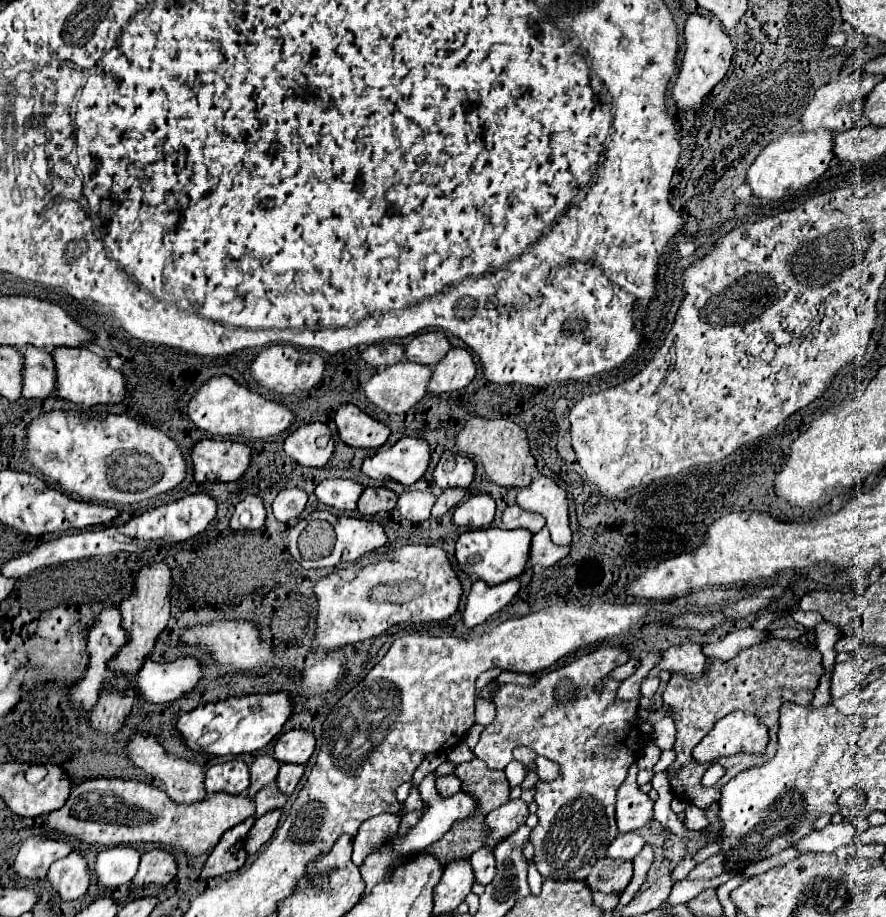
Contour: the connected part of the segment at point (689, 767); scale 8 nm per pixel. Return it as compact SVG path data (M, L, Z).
M766 638L760 644L744 648L738 652L738 656L726 662L720 662L718 658L708 658L708 668L696 682L684 678L684 674L674 672L662 694L662 700L670 708L676 724L676 742L672 746L672 750L676 752L676 760L668 766L672 794L680 800L696 804L702 810L706 810L712 802L718 802L720 788L732 776L736 776L740 770L762 764L764 758L744 752L738 752L730 758L718 758L716 762L724 766L726 774L710 788L702 786L702 776L708 770L708 766L706 764L696 766L692 758L692 750L702 740L702 736L706 736L710 728L728 714L728 710L748 710L756 714L766 726L774 726L776 712L784 702L796 702L804 706L812 702L814 690L822 674L824 674L822 656L814 646L802 644L798 640L778 640L778 638Z

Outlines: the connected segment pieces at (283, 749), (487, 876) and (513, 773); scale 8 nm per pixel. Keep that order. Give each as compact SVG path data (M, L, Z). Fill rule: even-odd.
M290 730L282 734L274 746L274 758L278 762L306 764L316 746L316 738L310 730Z
M480 848L478 852L472 854L470 862L472 862L472 870L474 870L476 882L482 884L482 886L488 886L492 882L494 874L496 874L496 862L494 862L492 854L488 850Z
M512 760L508 766L506 766L506 778L508 778L508 784L510 786L518 786L522 780L524 780L524 776L526 776L526 770L524 770L524 766L520 764L520 762L516 762L516 760Z

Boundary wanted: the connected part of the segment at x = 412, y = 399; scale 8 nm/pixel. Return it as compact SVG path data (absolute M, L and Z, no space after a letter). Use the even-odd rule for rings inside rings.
M398 362L380 368L364 386L364 394L384 412L402 414L424 398L430 376L432 370L424 364Z

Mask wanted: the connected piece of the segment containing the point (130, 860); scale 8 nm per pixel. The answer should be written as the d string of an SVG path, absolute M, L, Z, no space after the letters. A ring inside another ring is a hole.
M112 846L98 854L96 876L102 888L116 888L136 876L140 852L132 846Z

